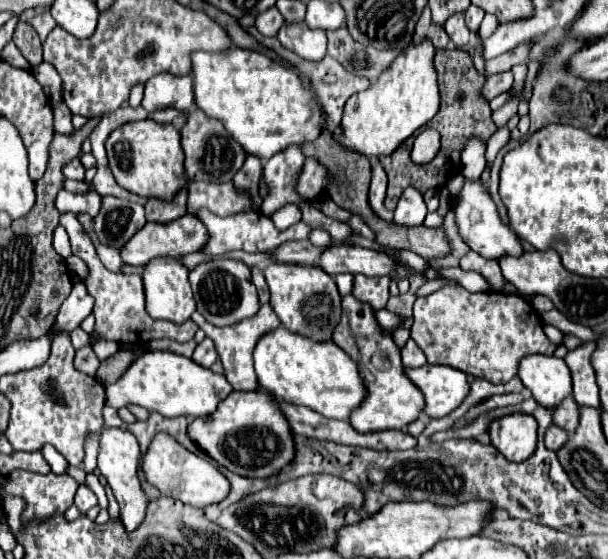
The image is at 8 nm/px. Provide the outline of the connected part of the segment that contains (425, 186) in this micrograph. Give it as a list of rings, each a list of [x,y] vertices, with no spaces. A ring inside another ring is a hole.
[[[446,48],[442,52],[436,52],[434,56],[434,68],[438,74],[438,90],[440,90],[440,112],[428,122],[428,128],[434,128],[440,132],[440,150],[428,164],[414,164],[410,160],[410,148],[416,136],[408,138],[394,154],[380,158],[386,174],[388,174],[388,194],[386,194],[386,208],[394,210],[398,198],[408,186],[418,188],[420,192],[426,192],[430,188],[440,188],[452,174],[460,172],[460,152],[464,148],[464,142],[470,136],[480,136],[482,140],[488,140],[496,132],[496,124],[490,118],[490,106],[488,100],[482,96],[484,76],[480,76],[472,64],[472,58],[466,50],[460,48]]]

